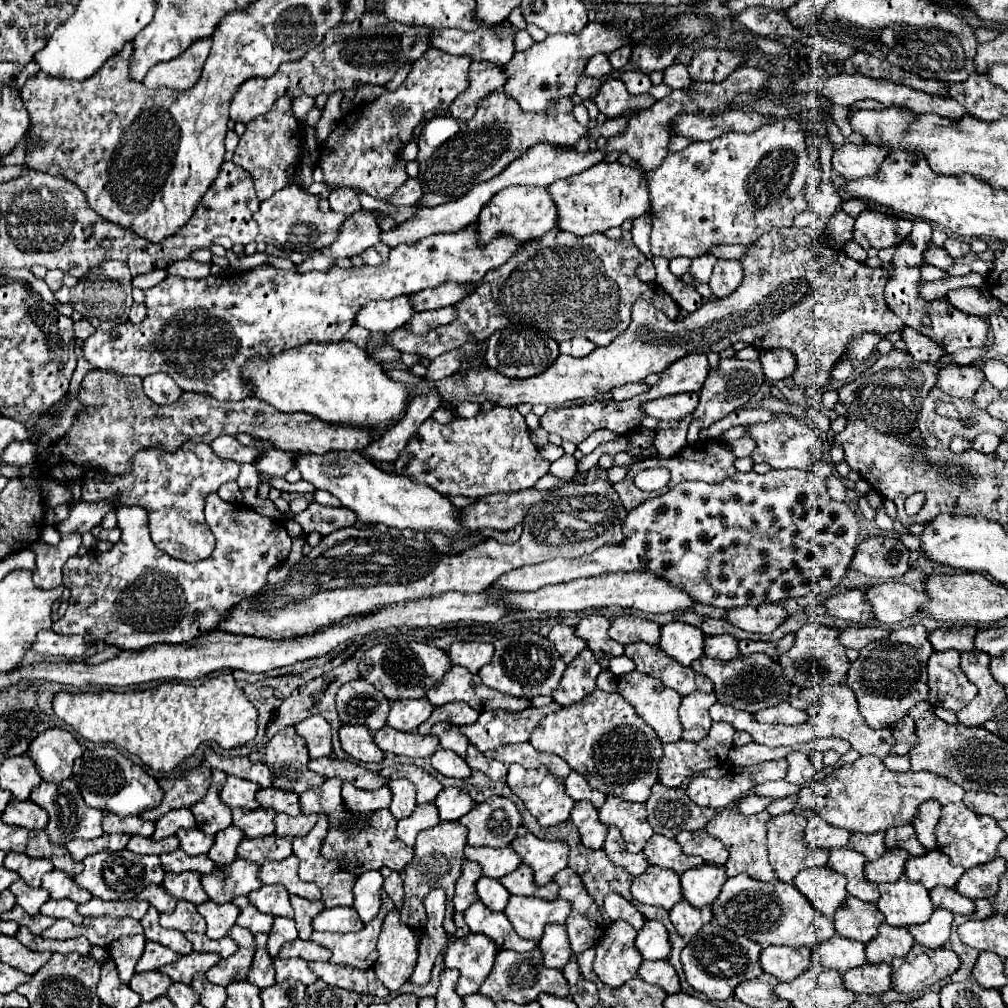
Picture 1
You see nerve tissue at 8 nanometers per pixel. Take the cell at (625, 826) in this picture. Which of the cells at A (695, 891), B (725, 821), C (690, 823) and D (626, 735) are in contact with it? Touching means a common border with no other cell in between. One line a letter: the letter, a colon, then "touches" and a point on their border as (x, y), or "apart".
A: apart
B: apart
C: touches (647, 819)
D: touches (625, 799)

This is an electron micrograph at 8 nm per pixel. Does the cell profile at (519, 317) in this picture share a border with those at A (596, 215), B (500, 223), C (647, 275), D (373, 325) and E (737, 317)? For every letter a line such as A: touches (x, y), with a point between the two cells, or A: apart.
A: touches (578, 235)
B: touches (540, 236)
C: touches (641, 279)
D: touches (394, 329)
E: touches (630, 318)

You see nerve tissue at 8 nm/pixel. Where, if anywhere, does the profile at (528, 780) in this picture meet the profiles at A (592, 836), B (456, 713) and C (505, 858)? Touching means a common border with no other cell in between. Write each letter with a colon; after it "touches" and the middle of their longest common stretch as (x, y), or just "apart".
A: touches (571, 810)
B: apart
C: apart

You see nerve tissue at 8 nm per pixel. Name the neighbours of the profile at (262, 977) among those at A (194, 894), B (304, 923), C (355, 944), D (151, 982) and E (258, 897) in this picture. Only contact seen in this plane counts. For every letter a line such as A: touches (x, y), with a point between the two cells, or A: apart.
A: apart
B: apart
C: apart
D: apart
E: apart

